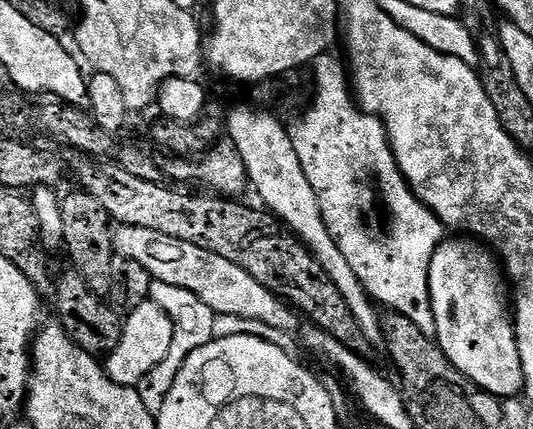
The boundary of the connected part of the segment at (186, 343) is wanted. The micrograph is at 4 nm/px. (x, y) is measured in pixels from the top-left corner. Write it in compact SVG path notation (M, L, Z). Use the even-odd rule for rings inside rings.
M150 282L149 299L157 303L169 315L174 327L174 337L171 339L171 349L167 353L167 357L163 358L159 365L155 365L139 384L143 405L147 405L149 411L156 413L163 409L163 401L167 397L167 393L171 393L171 385L175 381L183 361L187 361L187 357L192 351L207 345L214 339L212 335L214 313L210 307L205 307L199 301L199 297L187 293L187 289L179 289L175 285L166 283Z

